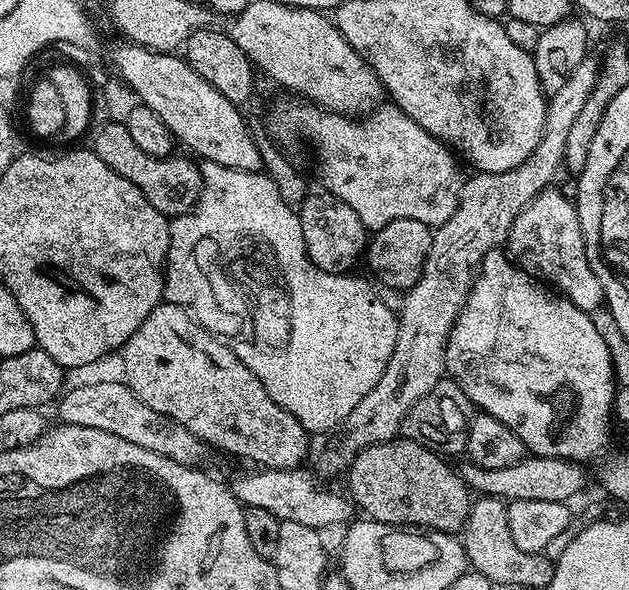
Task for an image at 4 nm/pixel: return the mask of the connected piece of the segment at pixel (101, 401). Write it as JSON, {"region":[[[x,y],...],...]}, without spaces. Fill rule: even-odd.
{"region":[[[101,382],[98,385],[72,388],[57,400],[56,405],[59,415],[57,418],[63,423],[88,429],[104,429],[104,433],[116,433],[116,437],[124,437],[124,441],[132,441],[132,445],[140,445],[140,449],[152,449],[152,453],[160,453],[185,467],[198,467],[208,449],[207,444],[186,427],[144,405],[144,401],[140,401],[140,397],[136,397],[136,393],[132,393],[125,382]]]}

